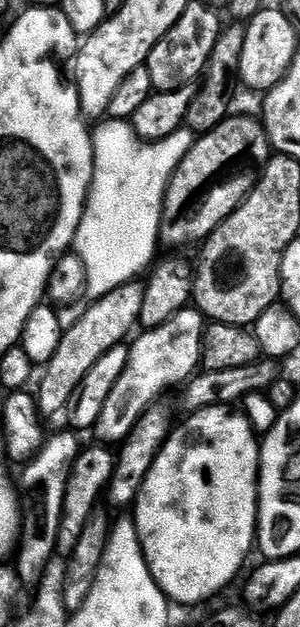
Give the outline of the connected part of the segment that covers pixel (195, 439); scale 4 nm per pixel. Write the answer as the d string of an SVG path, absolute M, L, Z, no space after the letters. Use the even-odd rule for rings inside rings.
M219 404L204 407L191 413L186 419L186 426L182 426L171 433L169 440L164 444L164 448L156 456L148 476L138 493L138 500L132 507L132 517L140 544L144 552L144 560L156 580L156 584L162 589L171 603L183 602L186 606L194 606L197 602L206 602L213 594L218 594L238 573L242 570L242 565L246 562L246 557L256 546L256 531L258 528L258 471L260 469L260 438L252 428L252 424L241 409L235 408L230 404Z

